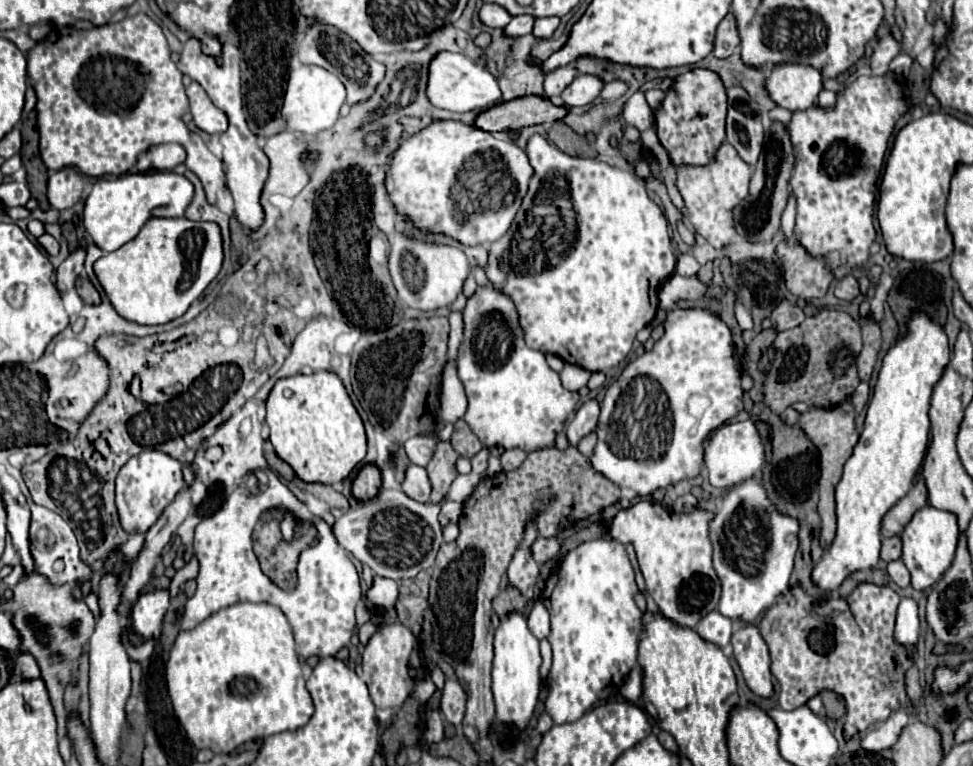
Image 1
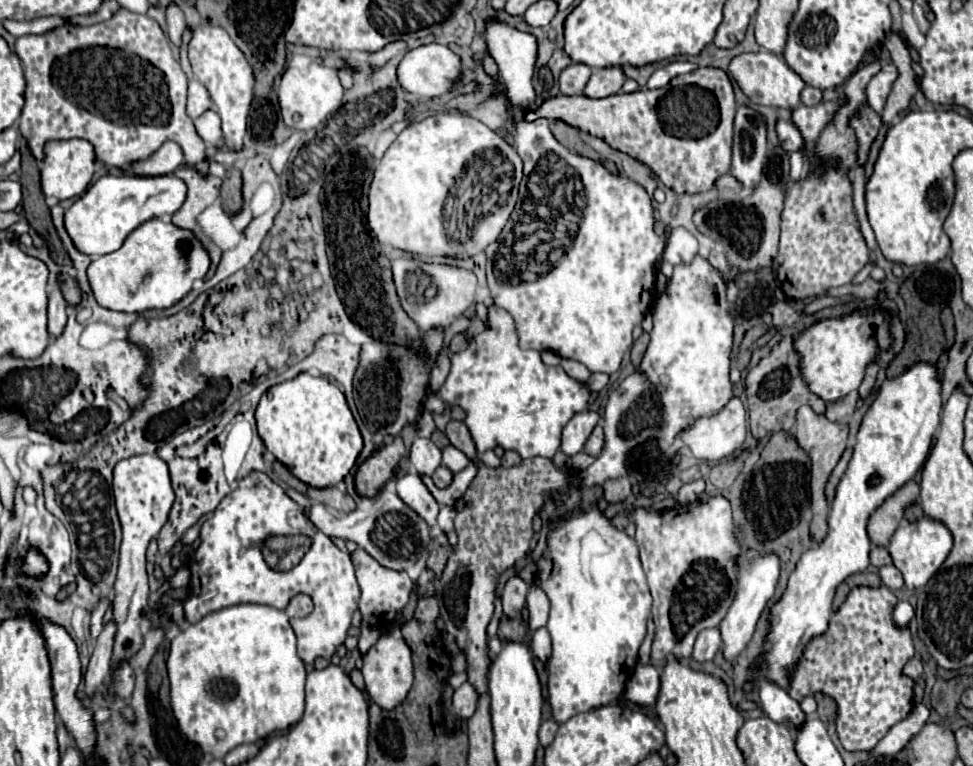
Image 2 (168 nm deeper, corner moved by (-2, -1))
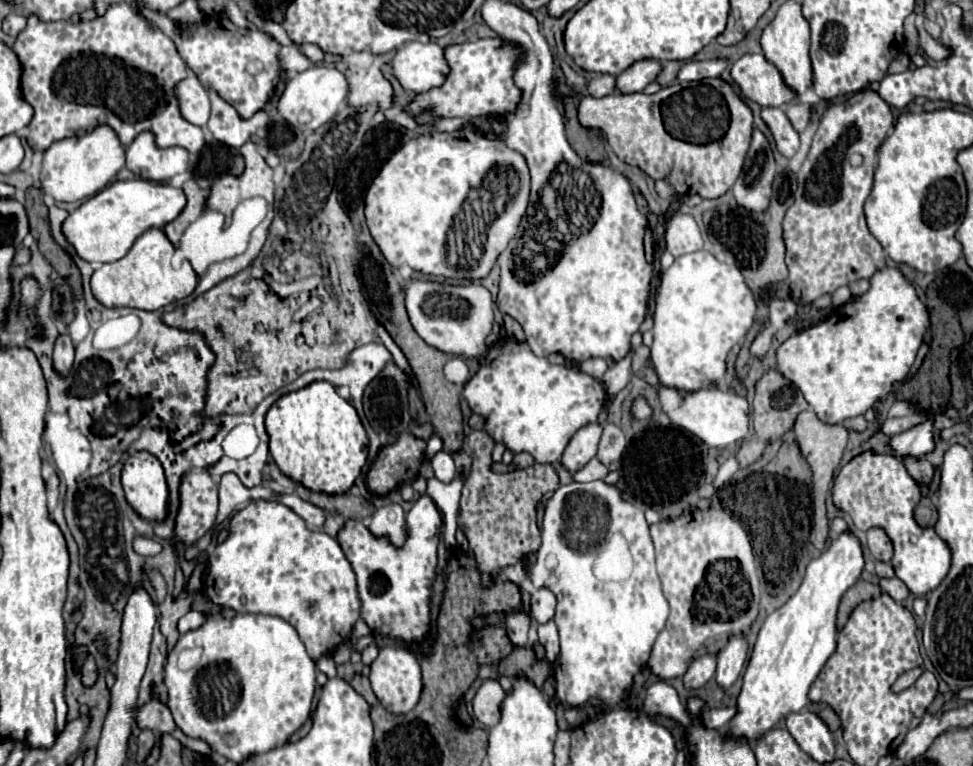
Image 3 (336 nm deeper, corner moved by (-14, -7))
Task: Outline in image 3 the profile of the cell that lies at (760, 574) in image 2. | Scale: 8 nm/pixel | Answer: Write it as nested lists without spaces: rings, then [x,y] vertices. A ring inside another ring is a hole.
[[[736,634],[730,638],[730,642],[718,652],[718,668],[716,668],[716,680],[720,686],[728,688],[736,682],[740,676],[744,662],[748,658],[750,646],[746,634]]]

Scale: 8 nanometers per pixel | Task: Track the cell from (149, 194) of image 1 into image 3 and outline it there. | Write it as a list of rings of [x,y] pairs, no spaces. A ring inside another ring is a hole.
[[[140,178],[118,180],[76,208],[66,218],[62,230],[68,242],[76,248],[78,256],[86,262],[116,262],[128,254],[142,232],[150,228],[164,228],[172,222],[184,210],[186,202],[184,190],[168,182],[160,184]]]

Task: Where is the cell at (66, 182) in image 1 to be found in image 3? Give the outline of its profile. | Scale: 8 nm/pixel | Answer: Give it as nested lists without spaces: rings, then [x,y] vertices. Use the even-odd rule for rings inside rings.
[[[98,126],[94,132],[80,138],[64,138],[54,142],[44,152],[40,184],[46,194],[58,202],[78,202],[98,194],[116,172],[124,166],[124,148],[110,126]]]

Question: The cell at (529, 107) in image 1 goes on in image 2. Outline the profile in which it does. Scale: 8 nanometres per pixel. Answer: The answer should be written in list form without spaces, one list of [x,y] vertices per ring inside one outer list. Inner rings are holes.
[[[698,68],[690,74],[674,78],[668,86],[656,90],[638,90],[638,92],[618,92],[606,98],[588,98],[580,96],[556,96],[546,100],[538,110],[528,112],[526,120],[536,118],[558,118],[566,124],[584,130],[596,138],[602,138],[612,148],[632,156],[646,168],[650,168],[656,178],[676,194],[698,194],[708,192],[720,176],[730,170],[732,154],[732,124],[736,114],[736,102],[732,84],[726,72],[718,68]]]

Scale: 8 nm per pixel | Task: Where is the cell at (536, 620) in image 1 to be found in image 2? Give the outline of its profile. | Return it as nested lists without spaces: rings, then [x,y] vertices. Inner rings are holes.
[[[532,584],[528,588],[526,608],[528,608],[528,624],[530,624],[530,630],[536,630],[536,628],[546,626],[550,602],[548,602],[548,596],[544,594],[544,590],[540,586]]]

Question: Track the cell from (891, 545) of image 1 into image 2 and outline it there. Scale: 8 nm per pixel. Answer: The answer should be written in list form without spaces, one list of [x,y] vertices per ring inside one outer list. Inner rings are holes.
[[[872,546],[870,548],[870,564],[880,568],[880,566],[886,566],[886,564],[892,564],[892,558],[890,554],[886,552],[886,548],[880,548],[880,546]]]

